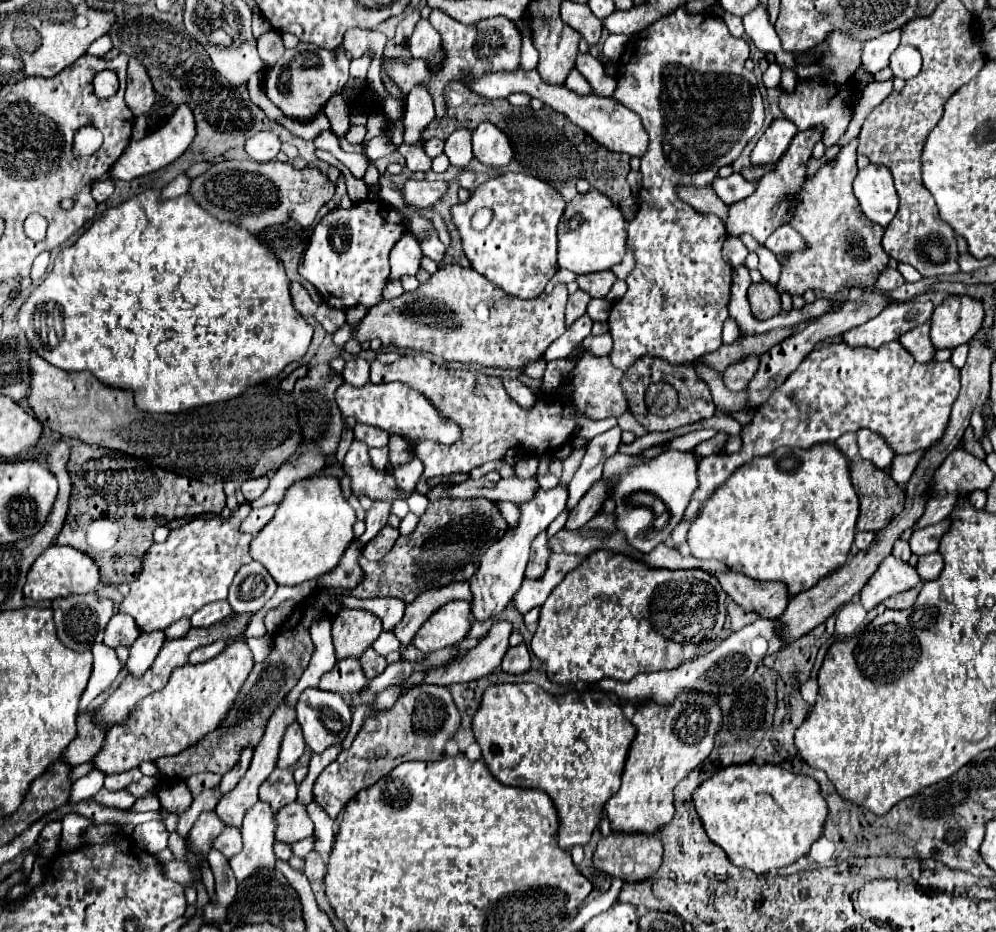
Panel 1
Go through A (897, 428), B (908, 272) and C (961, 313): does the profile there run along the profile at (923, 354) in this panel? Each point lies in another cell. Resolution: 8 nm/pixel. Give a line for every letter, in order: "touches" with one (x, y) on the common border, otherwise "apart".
A: touches (911, 354)
B: apart
C: touches (930, 338)

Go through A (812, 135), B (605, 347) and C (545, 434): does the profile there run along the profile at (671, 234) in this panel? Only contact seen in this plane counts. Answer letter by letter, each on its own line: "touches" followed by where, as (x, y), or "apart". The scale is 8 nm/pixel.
A: touches (725, 228)
B: touches (612, 342)
C: touches (615, 366)

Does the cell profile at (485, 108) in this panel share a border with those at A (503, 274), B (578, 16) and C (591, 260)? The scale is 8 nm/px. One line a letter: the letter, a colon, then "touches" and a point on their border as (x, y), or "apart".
A: touches (540, 179)
B: apart
C: touches (604, 194)

